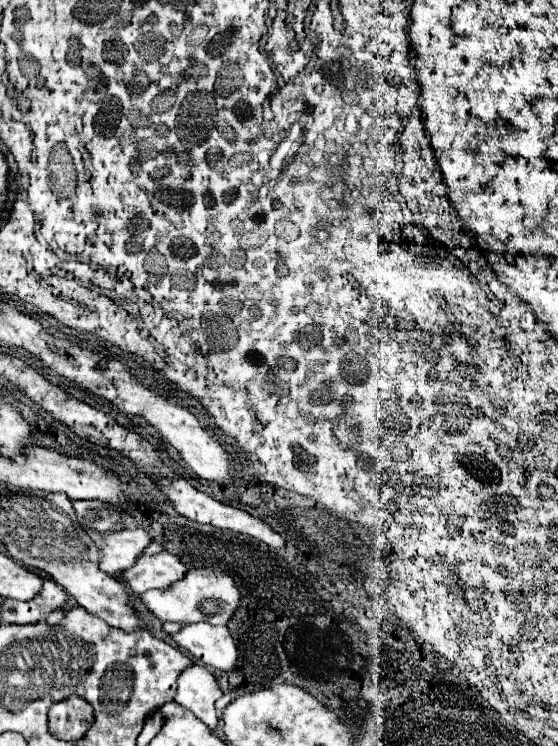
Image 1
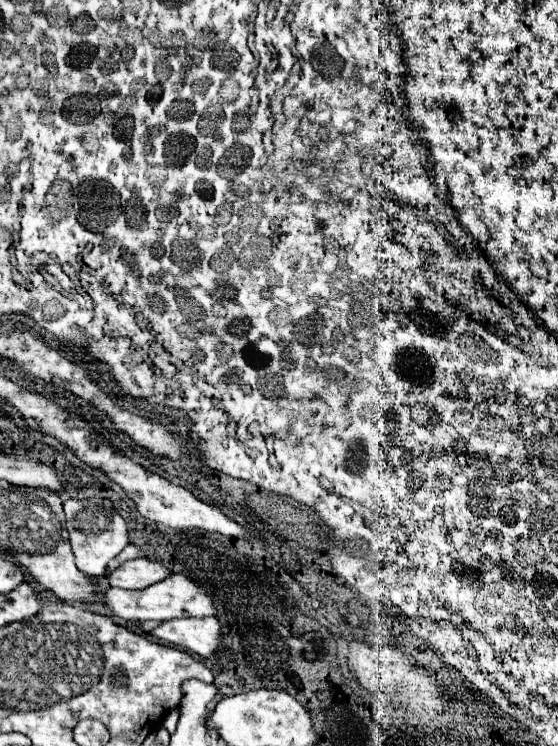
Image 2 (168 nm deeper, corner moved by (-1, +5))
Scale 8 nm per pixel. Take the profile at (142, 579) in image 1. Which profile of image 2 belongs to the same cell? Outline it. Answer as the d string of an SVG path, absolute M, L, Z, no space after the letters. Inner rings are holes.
M136 558L128 560L122 566L118 566L110 574L110 586L128 588L128 590L142 590L142 586L152 586L164 578L168 578L172 572L170 568L160 560L150 558Z

